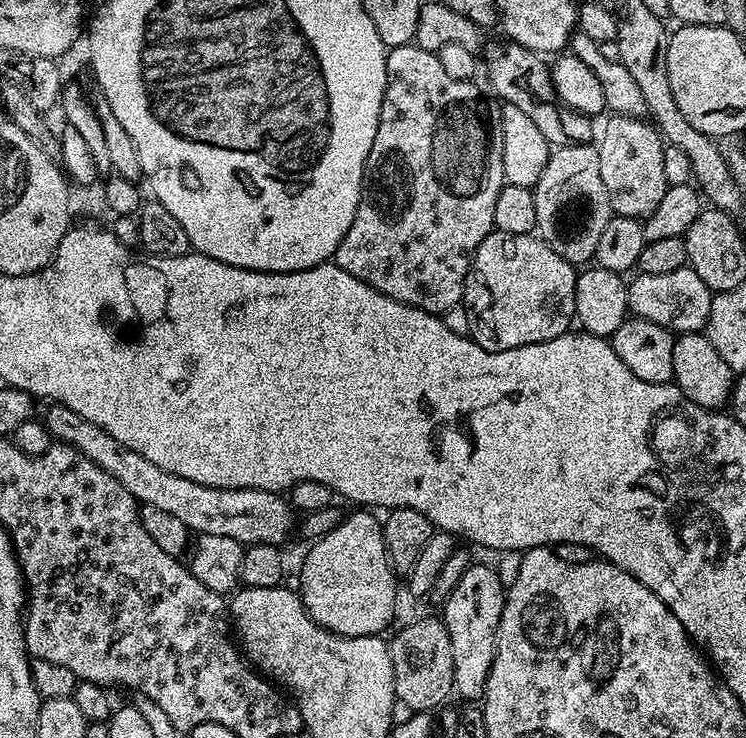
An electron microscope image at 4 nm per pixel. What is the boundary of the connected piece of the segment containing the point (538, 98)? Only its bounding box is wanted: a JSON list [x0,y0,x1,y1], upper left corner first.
[482,43,594,145]

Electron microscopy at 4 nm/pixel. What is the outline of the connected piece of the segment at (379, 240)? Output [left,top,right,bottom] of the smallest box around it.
[334,43,506,314]

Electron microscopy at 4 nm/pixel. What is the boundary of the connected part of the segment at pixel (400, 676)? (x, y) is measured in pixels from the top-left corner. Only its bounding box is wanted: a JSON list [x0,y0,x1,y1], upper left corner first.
[391,616,454,713]

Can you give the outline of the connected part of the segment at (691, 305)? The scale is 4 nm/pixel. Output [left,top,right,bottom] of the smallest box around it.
[628,266,714,334]

